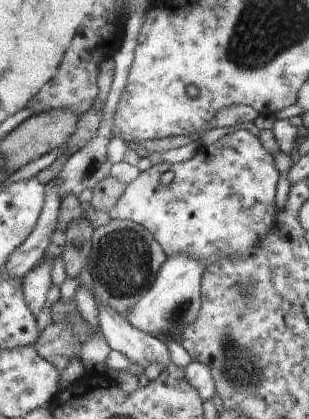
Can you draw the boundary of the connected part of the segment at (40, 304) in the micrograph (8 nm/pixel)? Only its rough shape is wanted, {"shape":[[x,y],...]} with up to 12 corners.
{"shape":[[44,256],[23,277],[22,293],[34,316],[48,306],[56,257]]}

